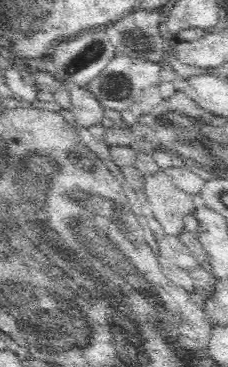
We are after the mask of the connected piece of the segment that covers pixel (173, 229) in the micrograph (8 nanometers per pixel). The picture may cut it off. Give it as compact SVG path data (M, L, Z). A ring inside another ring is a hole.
M164 171L156 172L145 178L143 190L146 194L146 200L149 212L155 212L155 218L161 222L161 226L165 228L165 234L181 234L183 228L183 216L193 212L193 202L189 193L183 192L171 177L167 176Z

